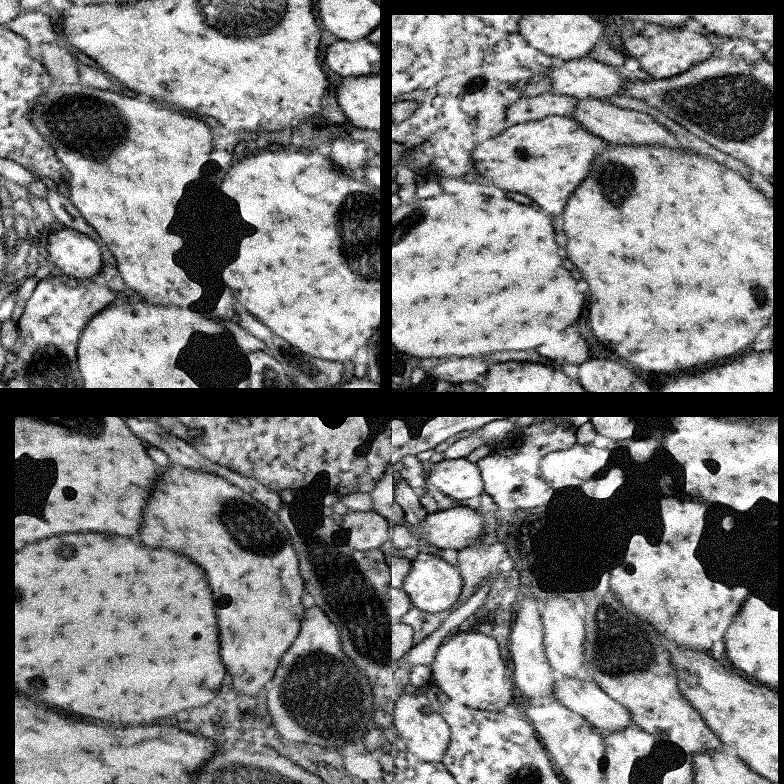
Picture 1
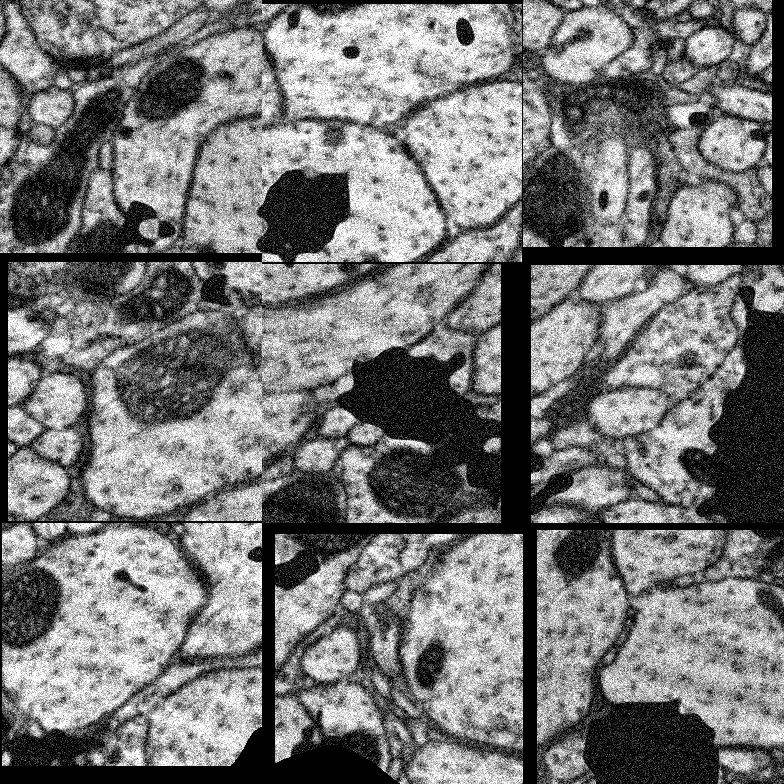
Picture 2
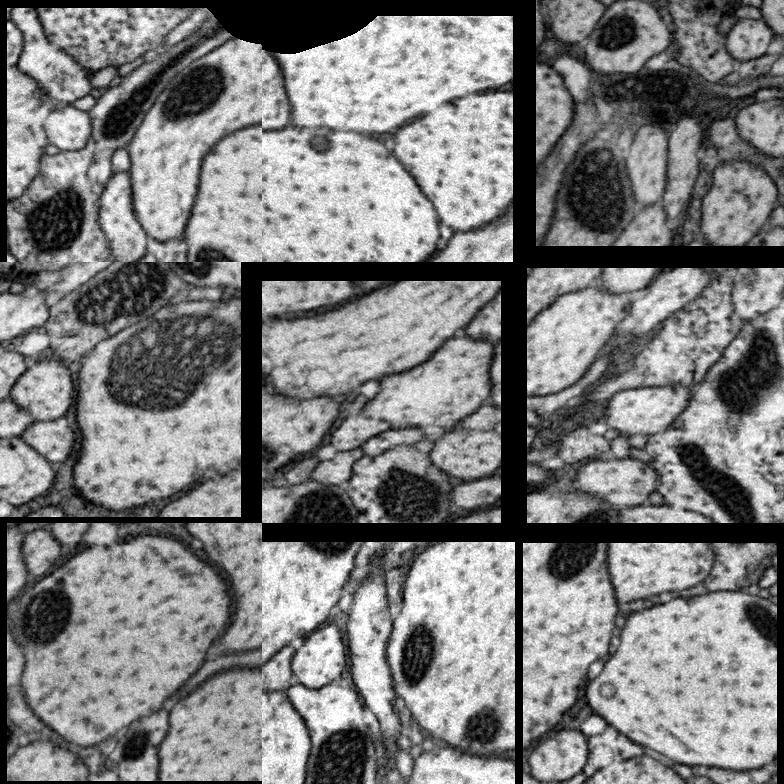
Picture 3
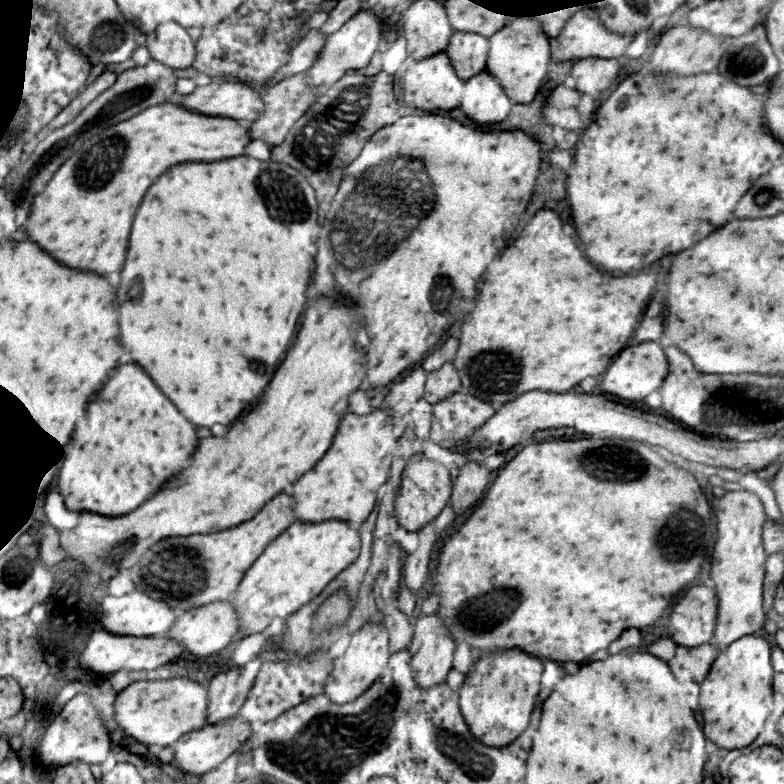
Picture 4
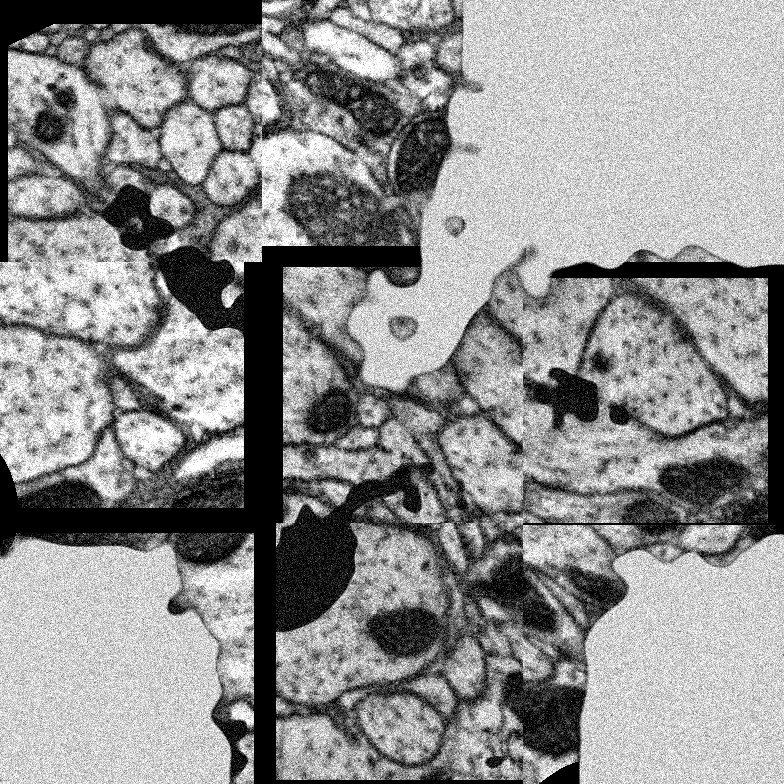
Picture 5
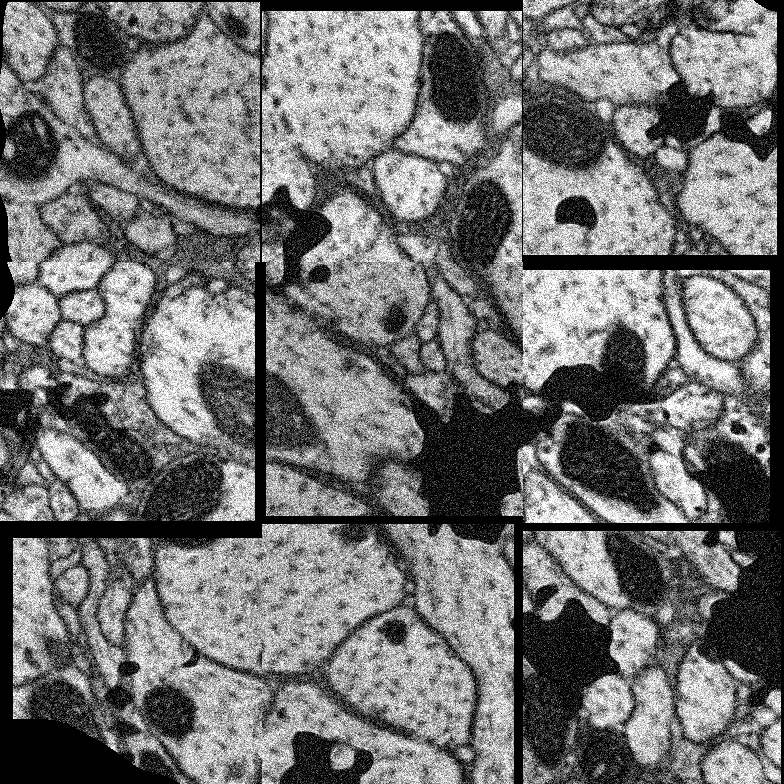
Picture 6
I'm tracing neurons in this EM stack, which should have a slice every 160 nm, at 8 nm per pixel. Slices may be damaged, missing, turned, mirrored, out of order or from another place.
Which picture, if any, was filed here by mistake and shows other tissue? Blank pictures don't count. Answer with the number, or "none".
none

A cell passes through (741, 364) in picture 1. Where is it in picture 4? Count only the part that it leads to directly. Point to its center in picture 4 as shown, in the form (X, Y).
(738, 568)

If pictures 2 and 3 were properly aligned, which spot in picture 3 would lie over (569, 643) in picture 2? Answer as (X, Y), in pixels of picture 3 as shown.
(548, 656)

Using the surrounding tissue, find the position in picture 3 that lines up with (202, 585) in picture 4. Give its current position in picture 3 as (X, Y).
(621, 214)

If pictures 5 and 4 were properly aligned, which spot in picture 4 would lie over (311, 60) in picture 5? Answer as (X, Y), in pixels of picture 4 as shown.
(354, 72)

